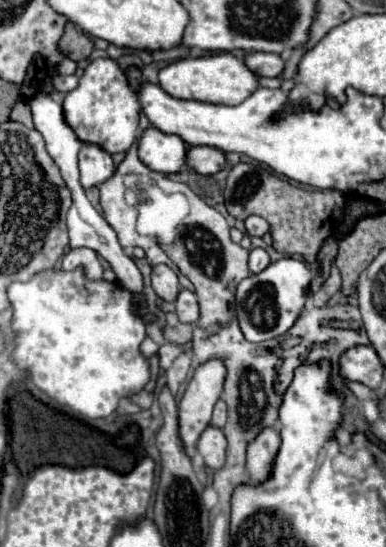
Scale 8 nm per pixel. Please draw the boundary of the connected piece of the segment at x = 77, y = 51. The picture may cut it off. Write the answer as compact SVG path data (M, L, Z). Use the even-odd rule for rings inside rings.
M67 23L65 33L59 39L59 51L73 61L83 61L93 51L93 43L91 37L87 37L85 33L77 33L73 23Z

